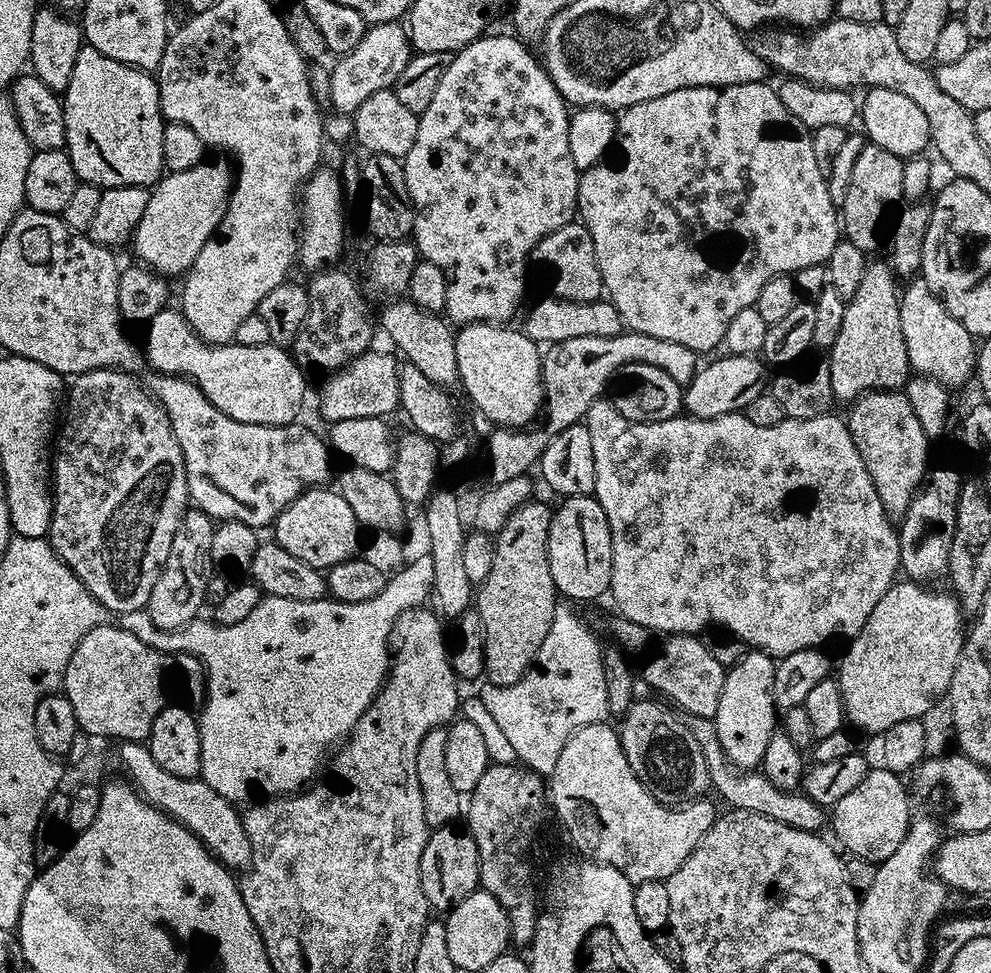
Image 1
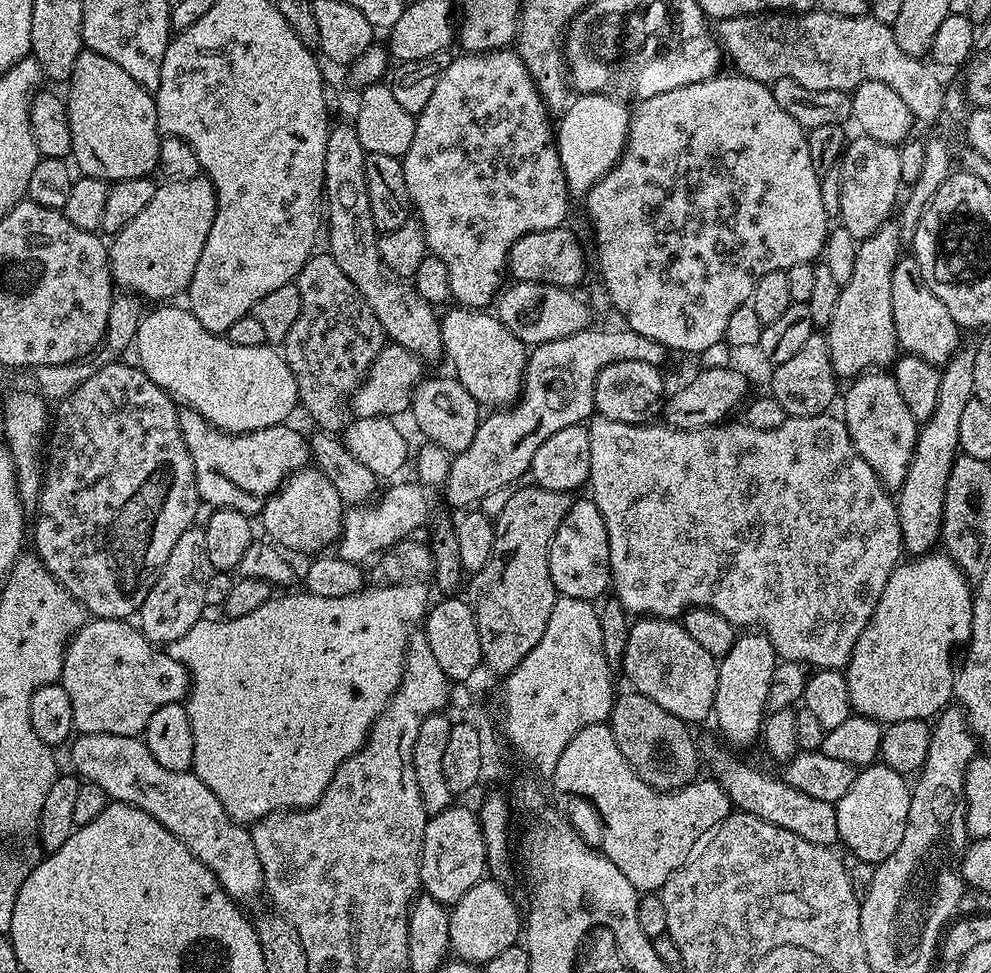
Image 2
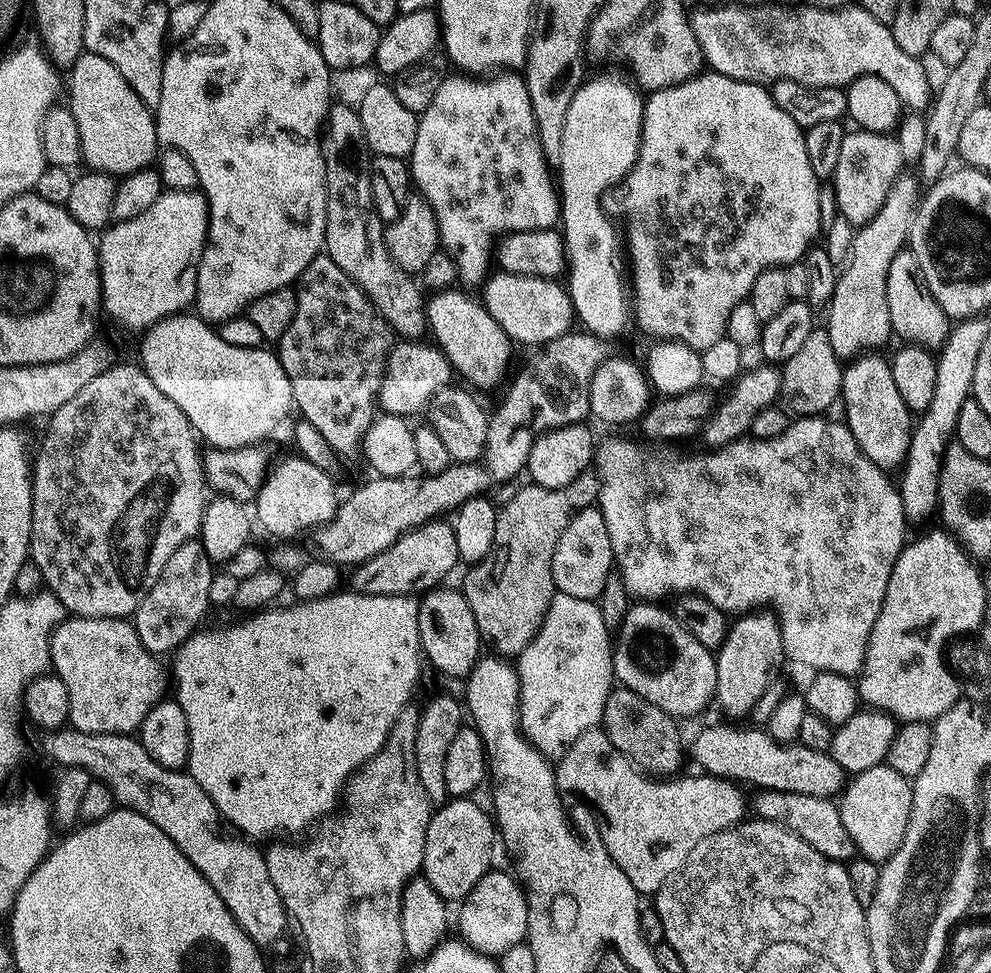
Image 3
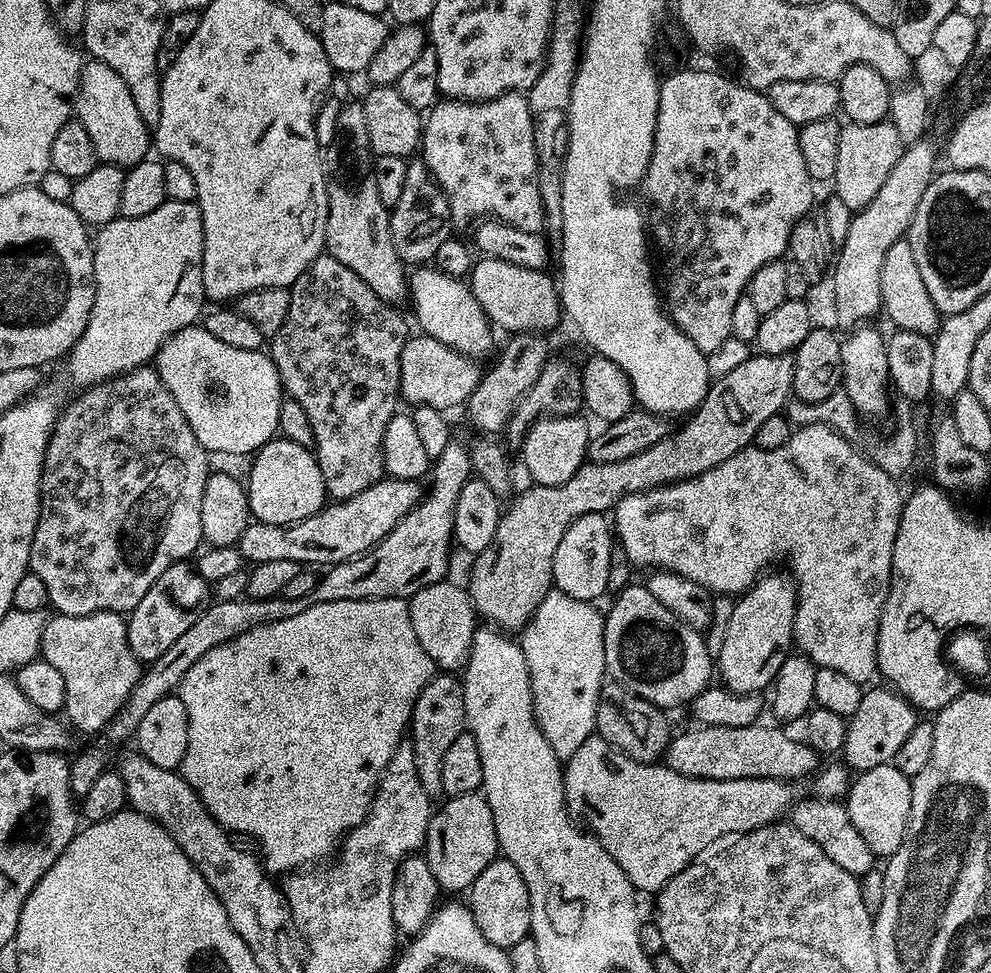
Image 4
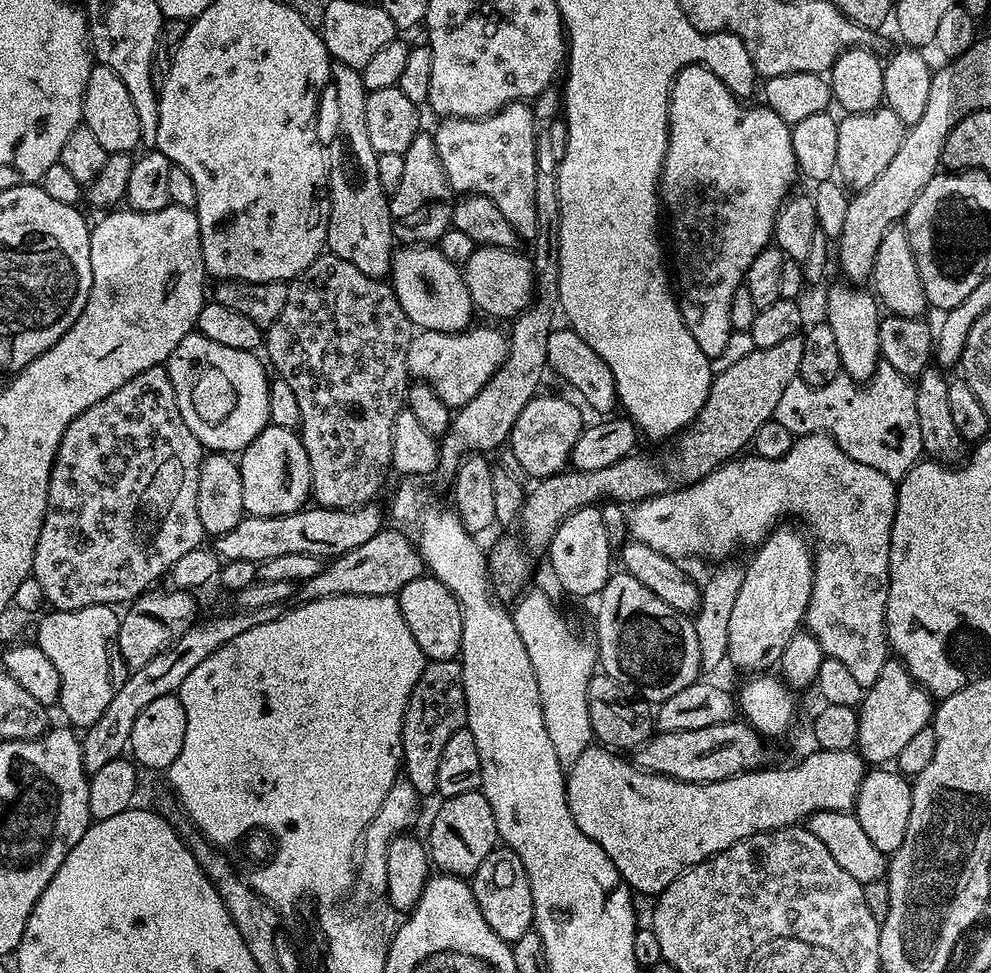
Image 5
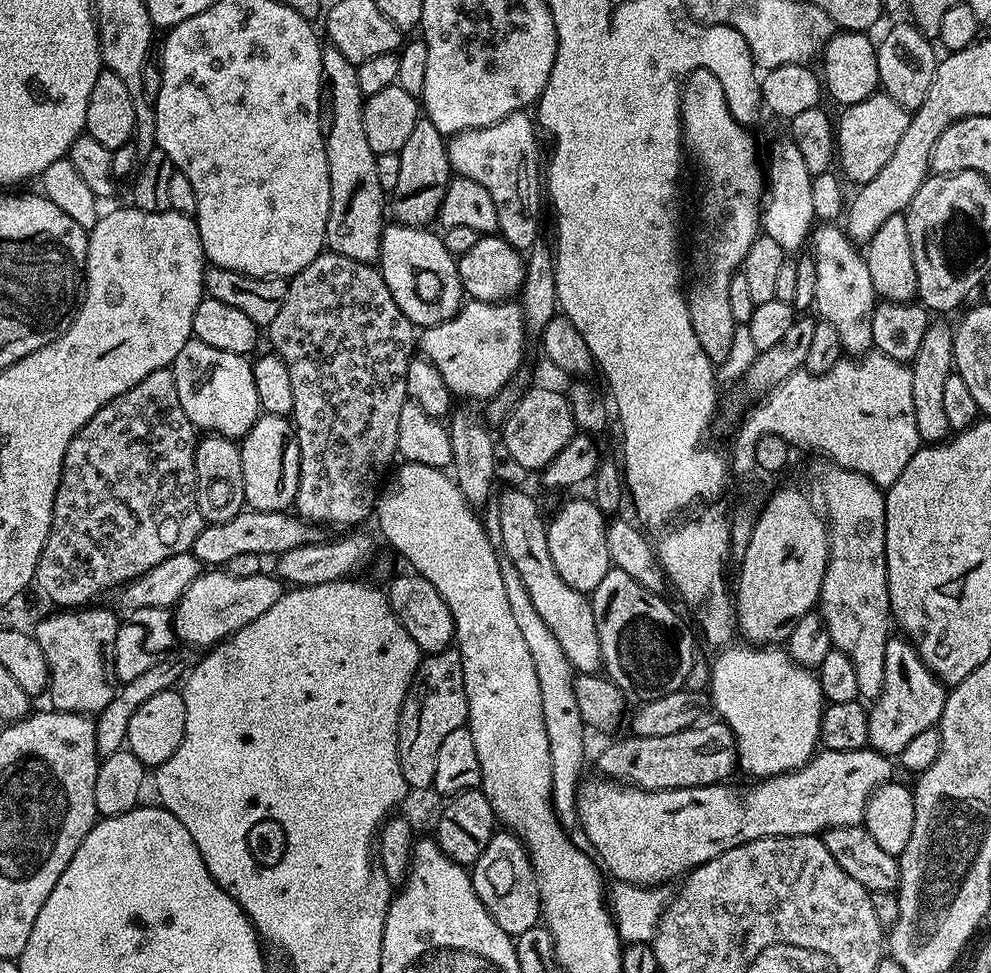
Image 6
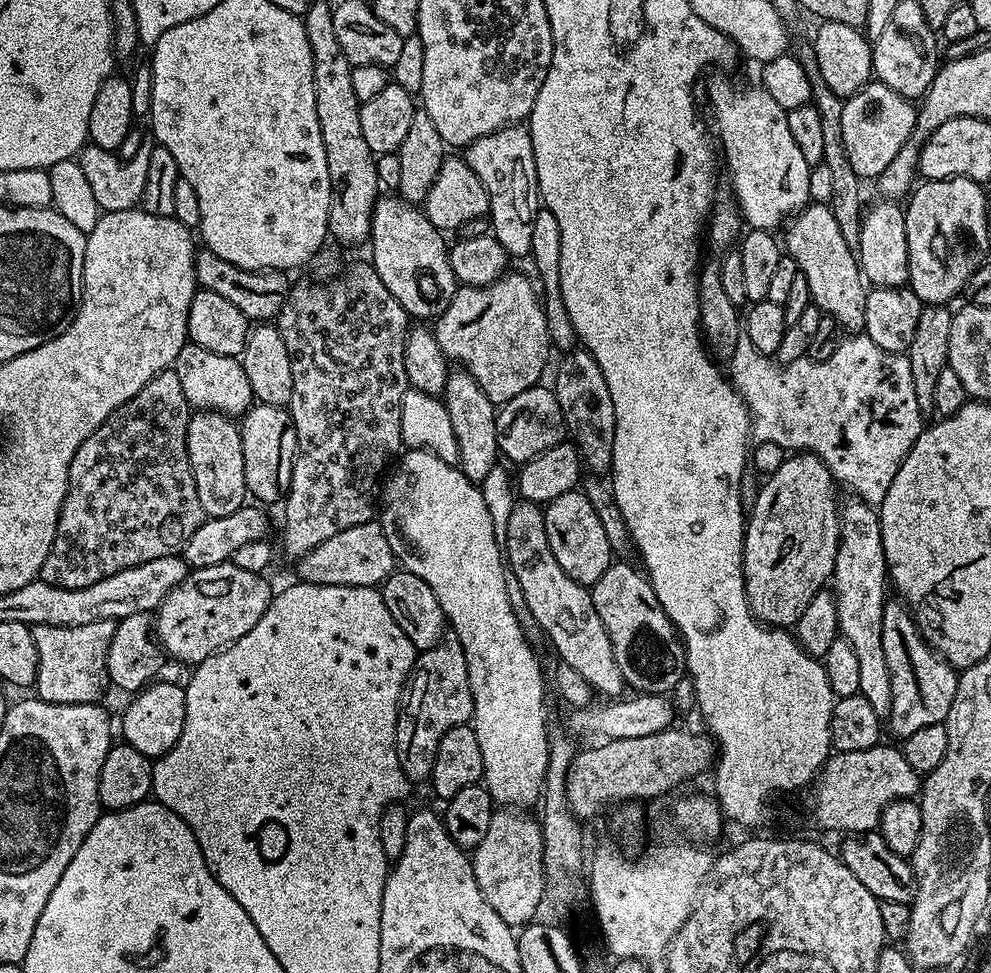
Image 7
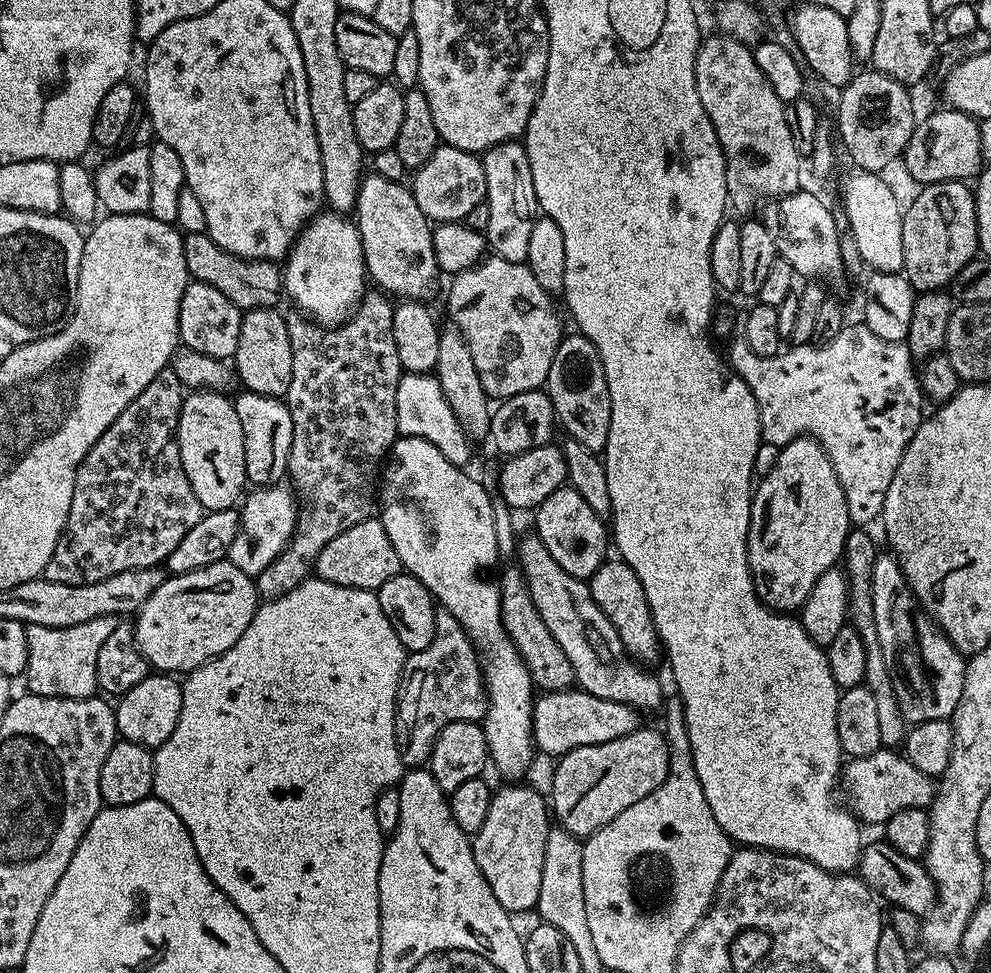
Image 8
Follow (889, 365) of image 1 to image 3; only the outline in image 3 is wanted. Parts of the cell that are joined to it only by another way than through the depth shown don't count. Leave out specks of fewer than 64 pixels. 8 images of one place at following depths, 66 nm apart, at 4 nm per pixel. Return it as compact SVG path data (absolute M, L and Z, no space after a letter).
M915 175L912 176L897 176L894 186L890 186L890 194L886 194L886 200L882 202L882 208L874 214L874 218L870 218L870 222L859 225L853 231L848 259L839 269L834 294L826 305L830 346L834 346L834 354L842 358L855 358L869 350L880 350L888 336L893 335L890 310L886 310L886 274L890 274L894 254L908 244L912 218L920 203L922 184Z

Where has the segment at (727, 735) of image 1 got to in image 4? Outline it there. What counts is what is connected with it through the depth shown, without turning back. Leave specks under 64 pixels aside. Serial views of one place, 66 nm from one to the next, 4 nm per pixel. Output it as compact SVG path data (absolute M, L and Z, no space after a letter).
M772 570L761 575L760 579L735 601L732 613L728 616L728 625L724 628L724 637L720 640L718 652L718 676L721 676L723 687L737 695L763 693L775 680L782 662L794 648L792 623L796 617L796 586L791 575L780 570Z

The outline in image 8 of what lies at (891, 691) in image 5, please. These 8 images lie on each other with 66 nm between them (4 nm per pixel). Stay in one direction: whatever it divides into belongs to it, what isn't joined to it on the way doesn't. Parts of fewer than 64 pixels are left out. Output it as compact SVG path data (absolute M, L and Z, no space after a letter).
M891 554L877 555L872 567L872 605L874 606L874 626L878 630L878 642L882 646L886 666L892 670L898 706L902 706L905 720L909 725L913 725L951 718L956 713L962 698L965 657L960 655L958 649L948 641L947 634L924 611L924 607L910 590L896 557Z

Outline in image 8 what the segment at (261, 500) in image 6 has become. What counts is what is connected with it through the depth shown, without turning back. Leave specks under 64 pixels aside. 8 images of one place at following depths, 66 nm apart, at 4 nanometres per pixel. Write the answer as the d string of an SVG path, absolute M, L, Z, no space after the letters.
M241 391L234 403L238 418L242 418L242 438L246 442L246 474L256 486L281 483L288 475L290 442L292 441L292 419L287 403L274 396L263 396Z

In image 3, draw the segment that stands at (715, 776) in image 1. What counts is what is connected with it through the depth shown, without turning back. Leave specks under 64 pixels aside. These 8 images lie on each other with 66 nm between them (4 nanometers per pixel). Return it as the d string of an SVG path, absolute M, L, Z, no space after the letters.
M760 790L755 793L755 815L761 820L769 820L802 838L802 842L810 842L814 850L826 854L826 858L847 862L857 855L850 833L842 822L840 805L832 798L818 798L810 794L794 794L793 792L779 792L778 790Z

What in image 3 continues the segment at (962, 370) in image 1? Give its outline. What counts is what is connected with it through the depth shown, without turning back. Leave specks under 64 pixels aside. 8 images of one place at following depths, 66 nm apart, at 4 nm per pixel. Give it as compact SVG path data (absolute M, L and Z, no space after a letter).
M902 250L894 254L894 262L890 262L890 274L886 274L886 310L890 310L890 326L893 333L897 337L900 335L901 341L920 344L929 350L939 350L946 342L950 317L942 310L942 306L938 306L934 294L930 294L926 286L926 278L922 278L922 266L918 266L918 258L914 258L910 250Z

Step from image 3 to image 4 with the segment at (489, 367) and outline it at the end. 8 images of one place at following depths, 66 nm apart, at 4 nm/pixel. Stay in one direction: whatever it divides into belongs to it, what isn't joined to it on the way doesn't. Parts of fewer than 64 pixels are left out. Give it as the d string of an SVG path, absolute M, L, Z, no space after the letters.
M420 266L411 273L408 290L410 305L416 311L423 335L438 338L438 342L458 350L463 356L481 358L491 350L494 325L463 279L442 274L435 266Z

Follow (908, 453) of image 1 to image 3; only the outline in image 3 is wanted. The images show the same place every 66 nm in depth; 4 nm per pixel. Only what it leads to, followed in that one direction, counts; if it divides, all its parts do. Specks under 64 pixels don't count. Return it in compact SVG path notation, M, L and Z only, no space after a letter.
M861 354L849 359L844 368L840 400L844 404L843 423L854 434L854 442L858 442L862 454L885 470L892 470L895 464L903 465L908 456L914 416L894 387L891 363L880 354Z

